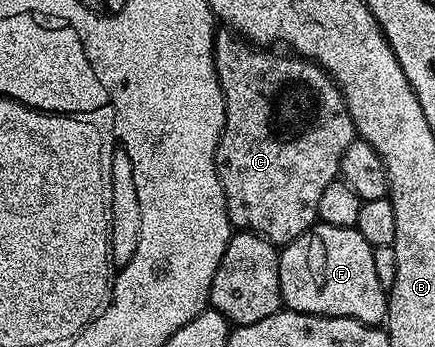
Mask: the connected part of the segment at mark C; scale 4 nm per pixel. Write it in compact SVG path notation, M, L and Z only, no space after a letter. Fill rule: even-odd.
M219 31L215 34L215 70L225 99L225 127L217 143L215 166L225 195L227 214L236 230L256 233L258 237L264 237L276 247L289 244L293 239L297 239L302 233L307 232L312 225L316 224L319 215L317 203L321 200L321 194L325 192L325 187L329 187L329 183L333 183L339 177L341 155L345 155L345 149L349 147L349 143L357 140L355 124L347 110L343 93L335 85L335 80L321 66L313 61L308 61L306 57L279 52L283 51L272 51L267 47L256 47L251 42L243 40L234 31Z

